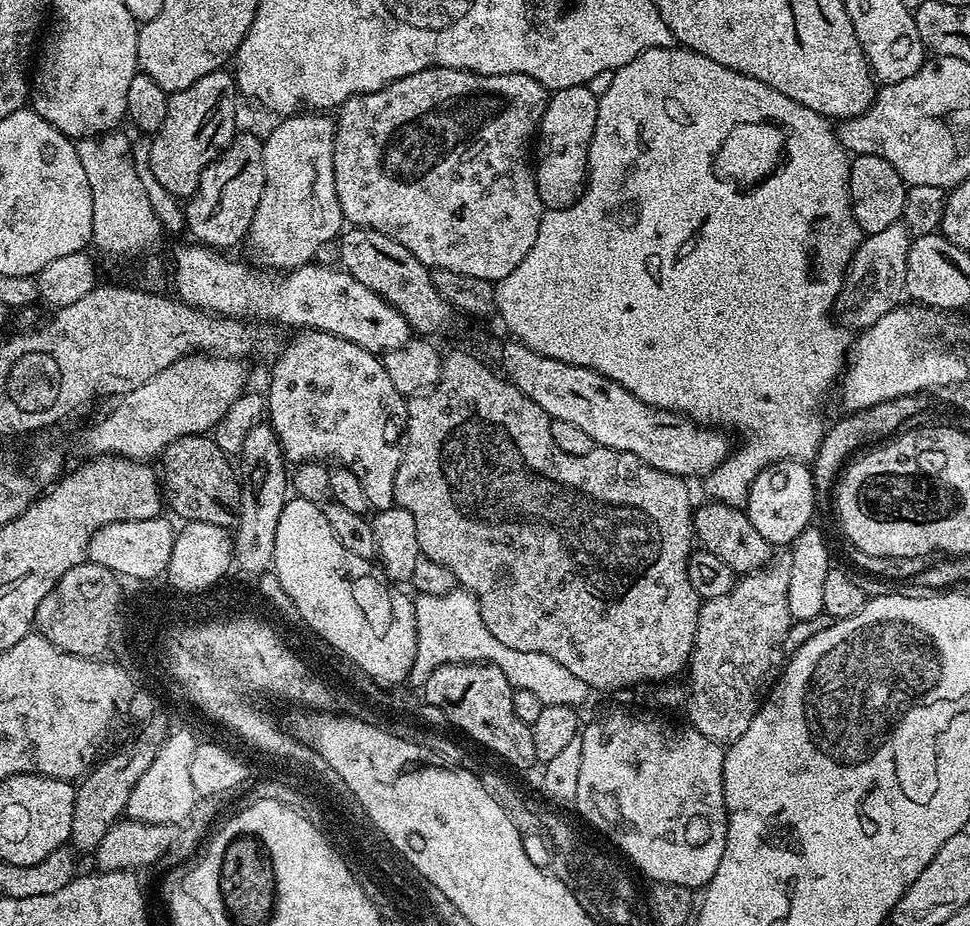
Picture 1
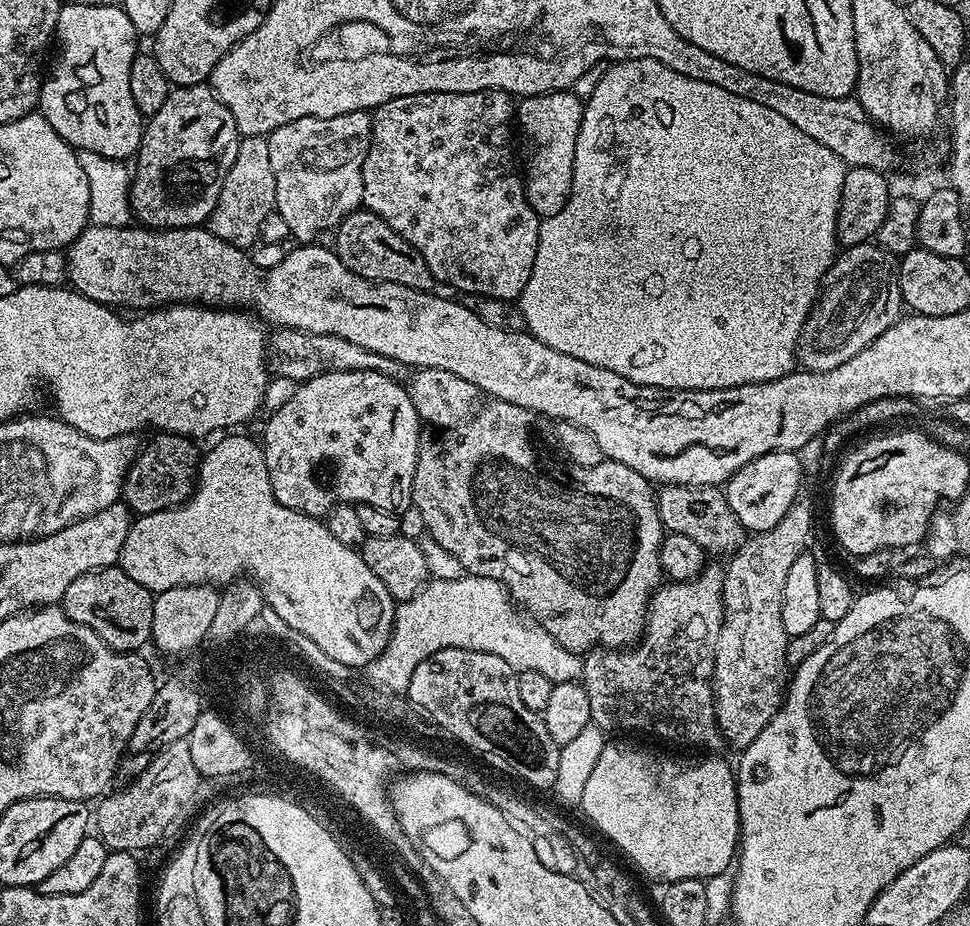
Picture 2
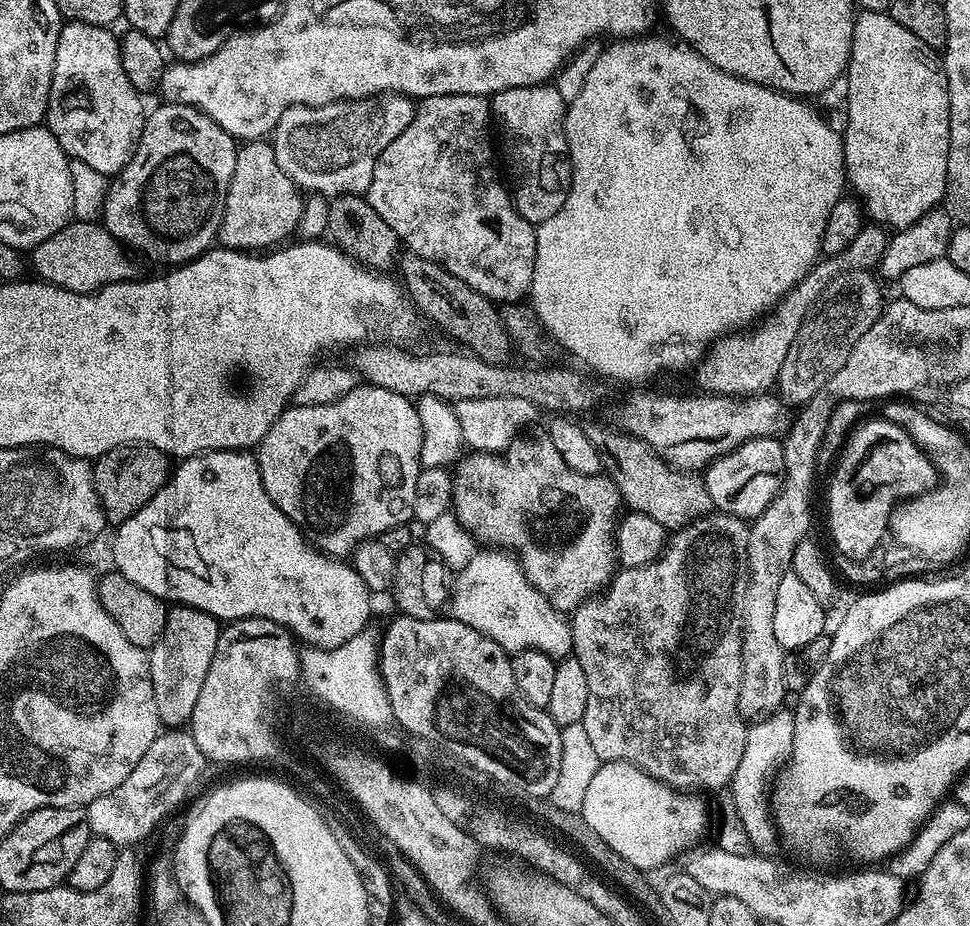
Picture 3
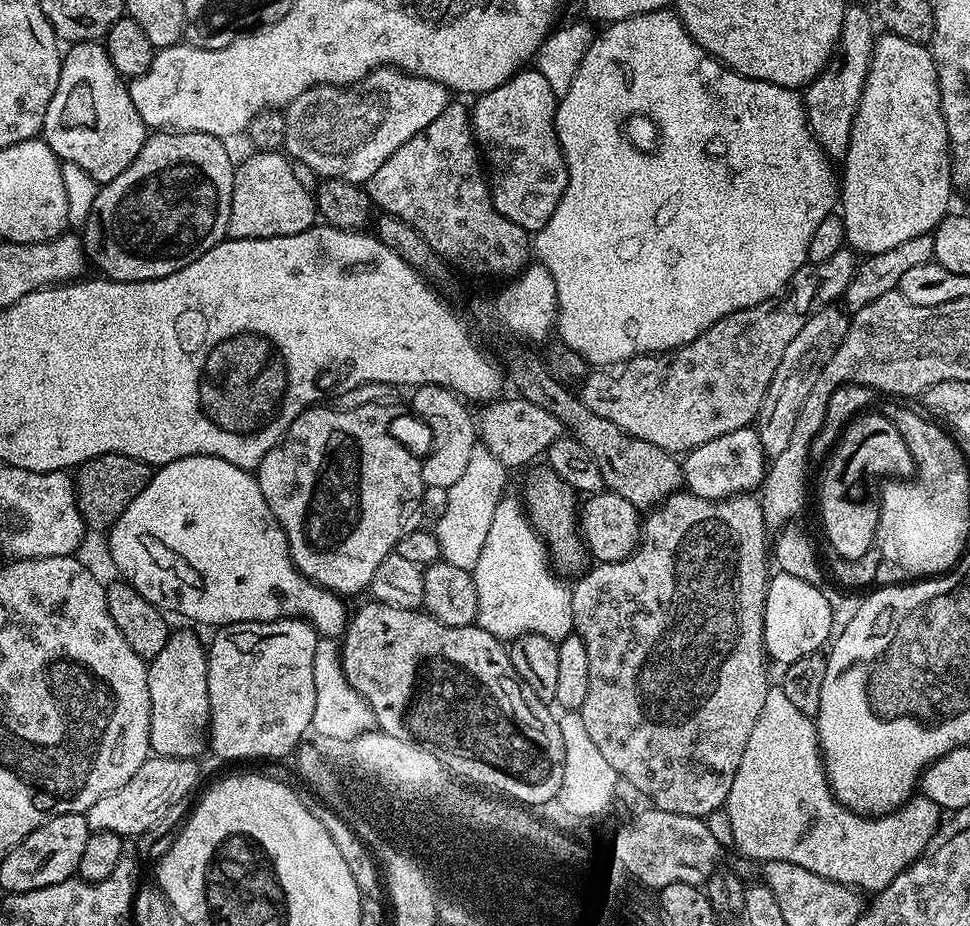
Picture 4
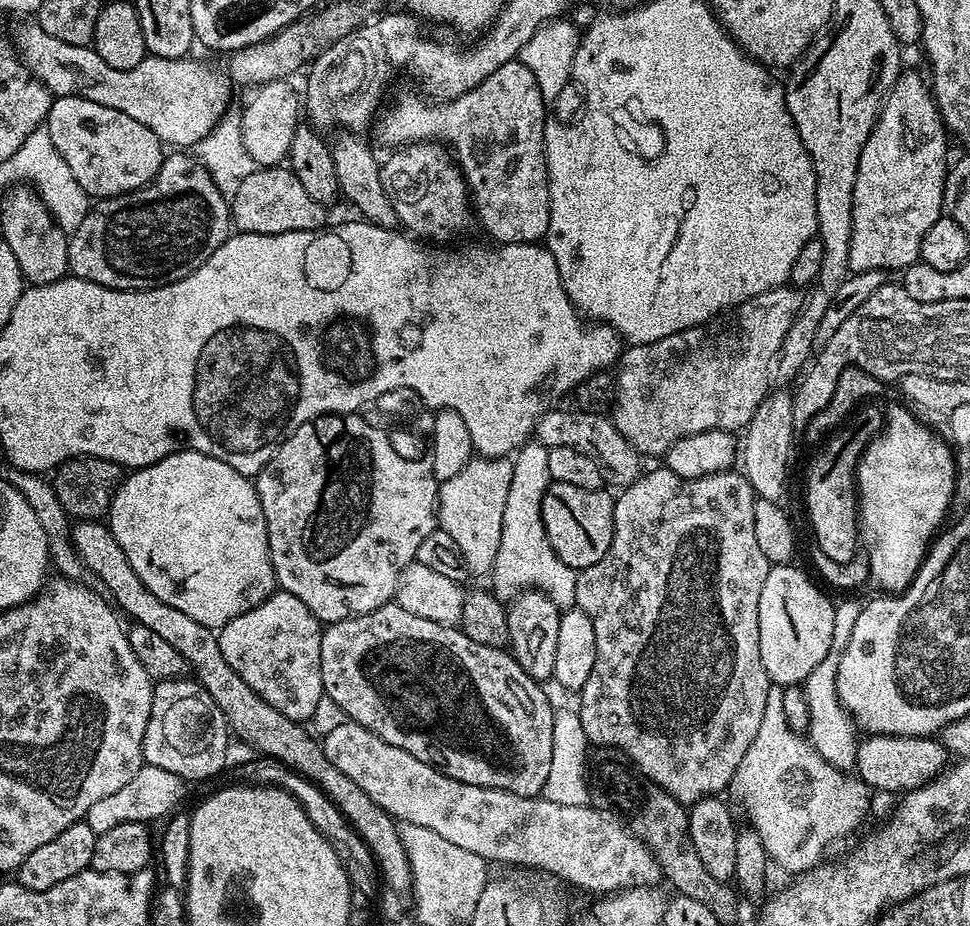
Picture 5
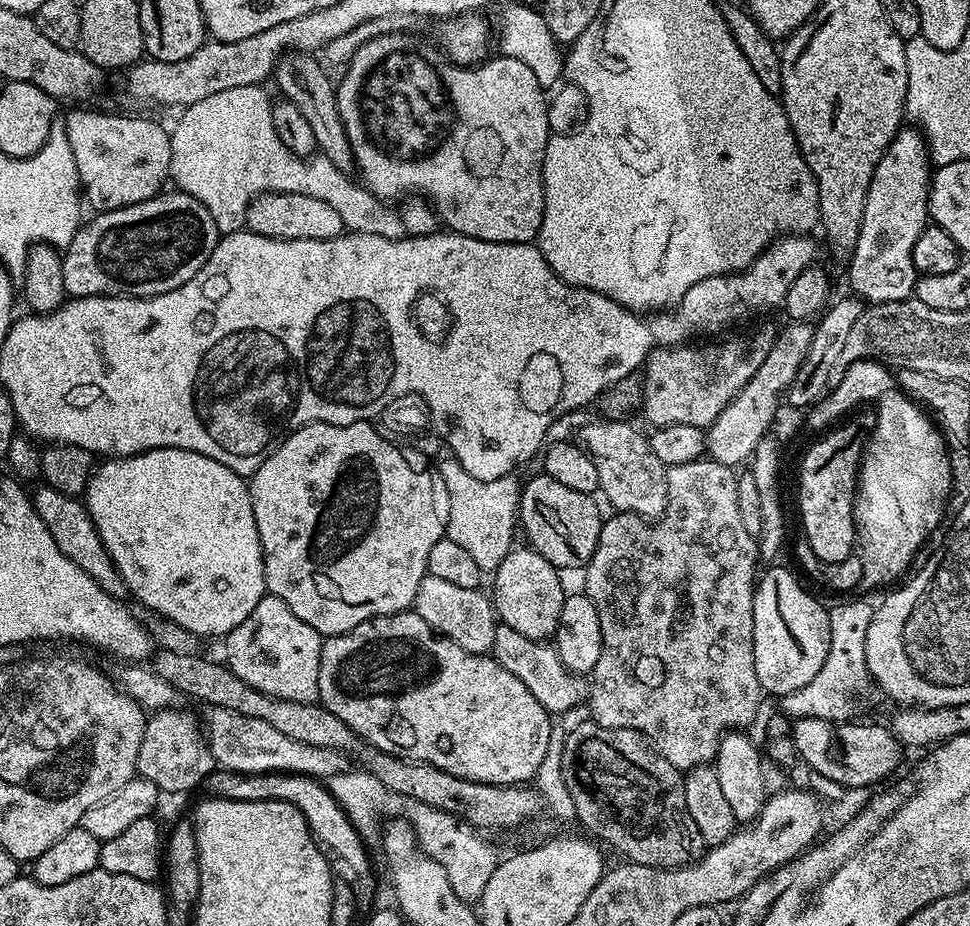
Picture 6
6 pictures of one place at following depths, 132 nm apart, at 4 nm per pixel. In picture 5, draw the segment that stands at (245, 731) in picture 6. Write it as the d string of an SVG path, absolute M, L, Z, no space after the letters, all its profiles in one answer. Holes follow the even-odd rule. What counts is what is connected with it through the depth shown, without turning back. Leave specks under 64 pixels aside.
M345 722L335 730L323 733L322 751L324 759L346 774L350 782L358 785L389 816L400 822L429 827L447 841L480 855L487 862L501 860L504 864L541 868L552 876L569 880L576 888L585 888L595 894L611 894L621 888L646 888L661 883L660 867L652 851L615 815L607 816L593 806L558 806L558 802L540 796L519 796L506 790L458 782L439 772L433 764L414 758L414 754L406 754L406 750L398 750L398 746L390 746L390 742L382 742L378 734L366 730L366 726L361 724Z

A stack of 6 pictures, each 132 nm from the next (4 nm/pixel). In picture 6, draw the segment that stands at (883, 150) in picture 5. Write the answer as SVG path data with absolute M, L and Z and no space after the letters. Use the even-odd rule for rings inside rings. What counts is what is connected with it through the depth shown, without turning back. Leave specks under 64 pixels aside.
M915 126L908 127L897 131L876 164L874 178L870 178L870 190L866 190L862 230L852 259L846 264L851 291L869 305L907 300L916 290L918 273L912 261L912 251L914 242L918 242L918 234L922 234L930 220L928 186L933 169L924 133Z

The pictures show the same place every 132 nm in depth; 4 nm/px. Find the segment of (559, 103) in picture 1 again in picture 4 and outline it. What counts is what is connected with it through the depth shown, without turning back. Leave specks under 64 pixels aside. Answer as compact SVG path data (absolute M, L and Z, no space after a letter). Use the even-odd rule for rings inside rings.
M521 70L506 81L502 86L498 86L489 92L481 92L475 97L476 105L471 105L470 115L472 118L472 135L476 137L479 151L482 153L483 159L486 161L486 172L490 177L490 187L492 190L492 201L498 210L498 214L502 214L502 218L506 218L510 222L514 222L518 226L522 226L529 234L535 234L542 230L542 226L546 226L546 222L550 222L550 218L554 215L554 210L558 206L558 202L562 198L562 194L568 185L568 163L564 157L564 151L560 148L560 143L556 137L556 106L558 98L554 94L554 90L550 90L550 86L546 83L546 78L542 78L542 74L535 70Z

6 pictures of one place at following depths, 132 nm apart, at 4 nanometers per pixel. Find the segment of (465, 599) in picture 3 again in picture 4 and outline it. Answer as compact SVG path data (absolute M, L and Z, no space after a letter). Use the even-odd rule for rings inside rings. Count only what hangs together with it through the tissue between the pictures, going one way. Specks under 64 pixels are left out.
M501 495L498 506L494 506L494 522L490 522L478 566L471 570L478 590L476 624L505 642L524 635L565 640L574 632L572 589L554 571L548 545L528 519L523 499L508 495Z

